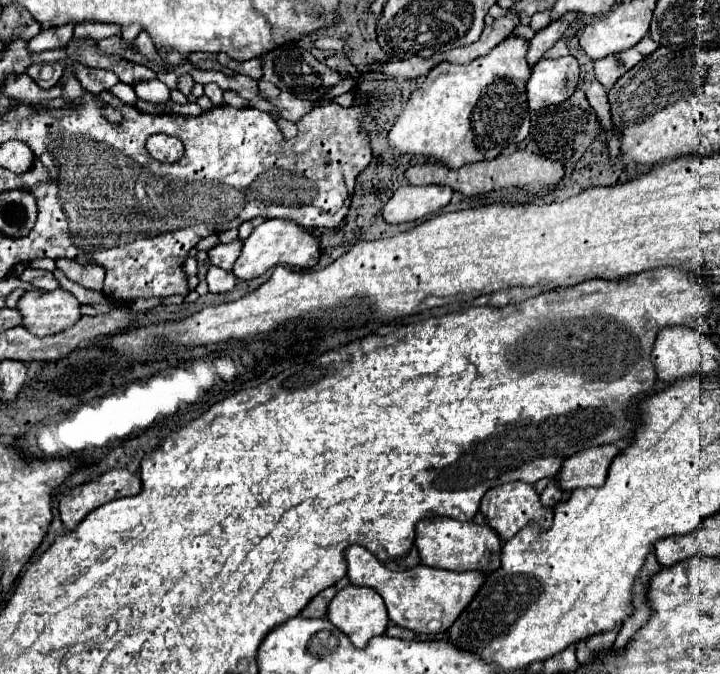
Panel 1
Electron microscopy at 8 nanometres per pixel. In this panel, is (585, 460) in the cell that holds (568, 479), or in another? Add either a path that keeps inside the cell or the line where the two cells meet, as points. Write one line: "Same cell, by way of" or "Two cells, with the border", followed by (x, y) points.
Same cell, by way of (567, 472)

